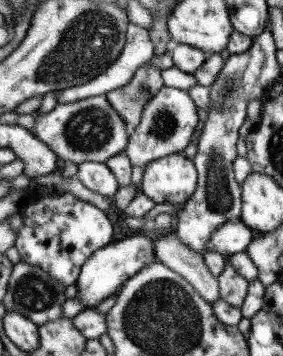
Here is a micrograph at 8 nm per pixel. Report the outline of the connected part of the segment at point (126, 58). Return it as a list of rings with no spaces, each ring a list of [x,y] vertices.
[[[130,23],[127,32],[127,43],[120,58],[105,70],[100,76],[83,84],[57,92],[57,101],[76,102],[93,96],[106,95],[113,90],[126,86],[148,61],[155,56],[156,43],[150,30]]]

